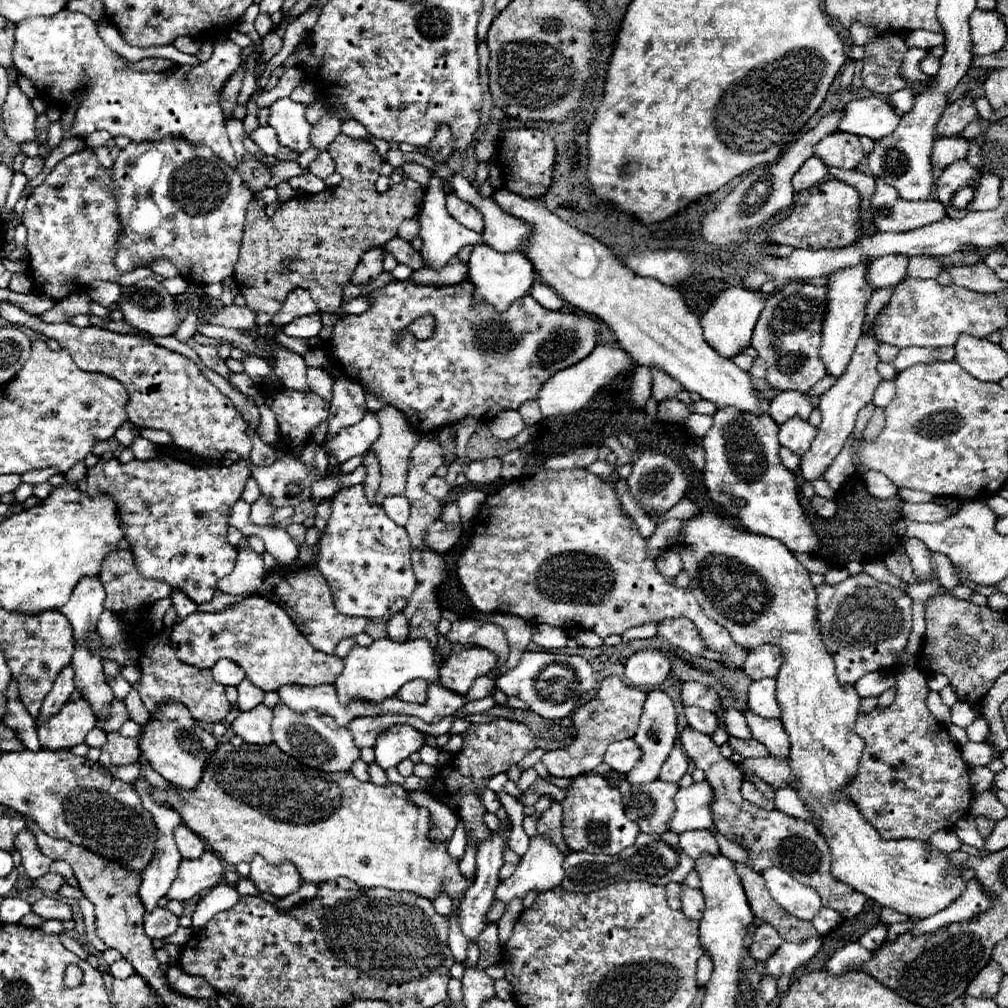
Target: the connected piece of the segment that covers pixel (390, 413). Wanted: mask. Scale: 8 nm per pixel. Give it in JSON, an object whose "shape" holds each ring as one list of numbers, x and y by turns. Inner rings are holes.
{"shape":[[382,407,378,411,378,421,380,421,380,435,378,435,376,443,370,447,370,451,380,461,382,479,376,502,381,505,382,499,386,495,404,495,406,477,408,477,408,455,410,455,412,447,420,441,420,433,412,431,408,419,404,419,404,415,400,411,396,411,394,407]]}

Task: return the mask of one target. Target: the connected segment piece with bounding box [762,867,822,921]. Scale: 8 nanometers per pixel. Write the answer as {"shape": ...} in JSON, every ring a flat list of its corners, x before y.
{"shape":[[768,867,762,873,762,877,764,877,766,887,768,887,770,895,774,897,774,901,778,905,782,905,794,917,810,921,818,913,818,909,822,907,818,893,814,889,798,883,786,871,780,871,778,867,772,867,772,869]]}

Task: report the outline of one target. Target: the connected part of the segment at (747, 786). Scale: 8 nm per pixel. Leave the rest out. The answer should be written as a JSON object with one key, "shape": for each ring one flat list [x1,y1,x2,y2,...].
{"shape":[[744,781,744,783,742,783,742,789,744,789,744,797,746,797,750,803,754,803,756,807,762,807,762,809,774,809,774,801,766,799,766,797,754,787,754,783]]}

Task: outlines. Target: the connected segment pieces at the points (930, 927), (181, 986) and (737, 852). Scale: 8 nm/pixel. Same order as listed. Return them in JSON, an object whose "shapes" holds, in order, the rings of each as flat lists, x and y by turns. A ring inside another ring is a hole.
{"shapes":[[[970,879,968,885,966,885,966,891,964,895,952,903,952,907,936,913,936,915,930,915,928,919,922,919,914,925,912,933,914,935,922,935,922,933,934,933,936,929,940,927,946,927,950,923,958,923,958,921,968,921,972,919,974,915,978,913,984,913,988,907,990,907,992,899,980,889,980,885]],[[172,965,166,973,168,977,168,983,182,995,186,997,196,997,196,999,204,999,204,997,220,997,220,993,214,991,212,995,212,985,200,977,194,977,194,975,188,975,182,967,178,965]],[[714,831,713,835,718,841,720,853,722,855,728,857,732,861,744,863,746,865,748,864,749,857,747,852,743,848,741,848,737,843,729,841,722,834,718,833,718,831]]]}

